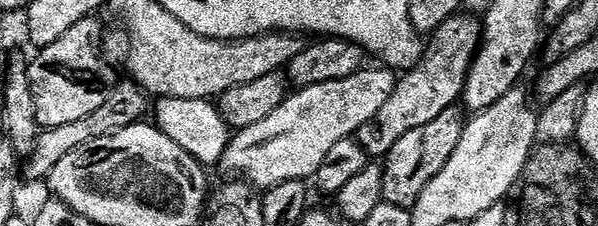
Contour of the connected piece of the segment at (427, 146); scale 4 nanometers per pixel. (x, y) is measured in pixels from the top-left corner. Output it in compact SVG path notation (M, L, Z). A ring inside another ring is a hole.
M456 107L443 110L439 118L418 126L408 134L403 134L395 146L383 157L383 201L395 206L403 206L412 210L419 194L423 194L427 182L447 166L451 154L455 154L455 146L459 146L459 138L463 138L466 117L457 113Z

